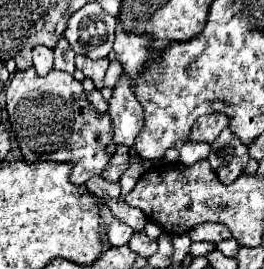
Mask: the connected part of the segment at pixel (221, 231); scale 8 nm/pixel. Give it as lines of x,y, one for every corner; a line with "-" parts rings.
198,224
196,228
192,228
188,232
188,236
194,242
210,242
210,244
216,244
220,240
232,238
230,230
226,226
222,226
222,224

